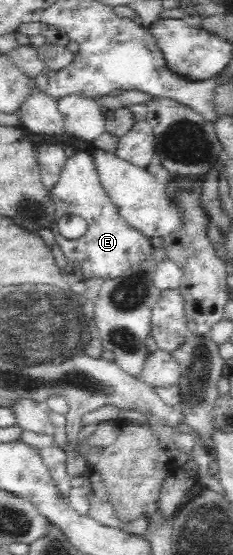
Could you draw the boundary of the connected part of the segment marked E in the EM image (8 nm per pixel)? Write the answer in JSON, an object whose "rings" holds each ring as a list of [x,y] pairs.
{"rings":[[[75,151],[68,157],[62,165],[62,171],[56,184],[49,192],[52,203],[56,208],[57,220],[66,215],[78,214],[87,221],[87,232],[77,240],[68,240],[61,236],[59,228],[53,226],[55,244],[59,251],[70,264],[76,264],[80,272],[88,278],[101,278],[102,280],[112,280],[114,277],[122,275],[132,265],[142,263],[146,260],[156,246],[156,242],[148,239],[142,232],[130,227],[118,215],[116,207],[100,182],[98,172],[88,151]]]}

